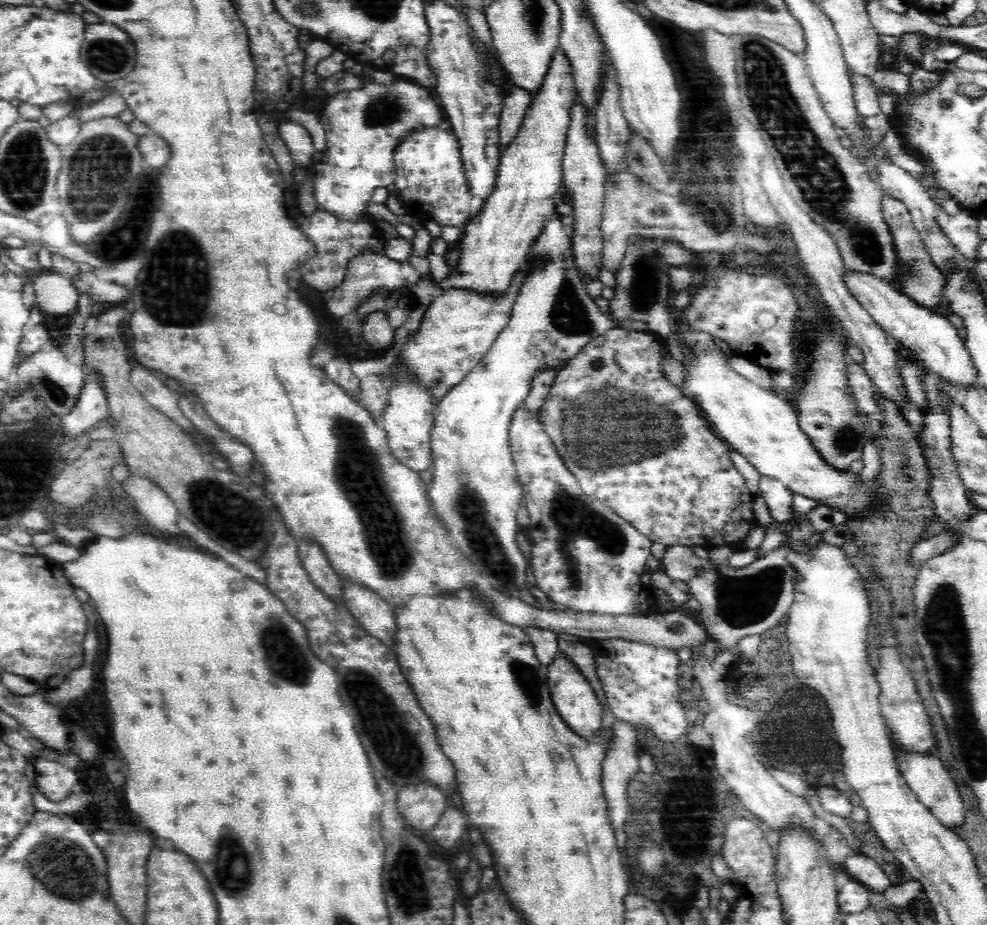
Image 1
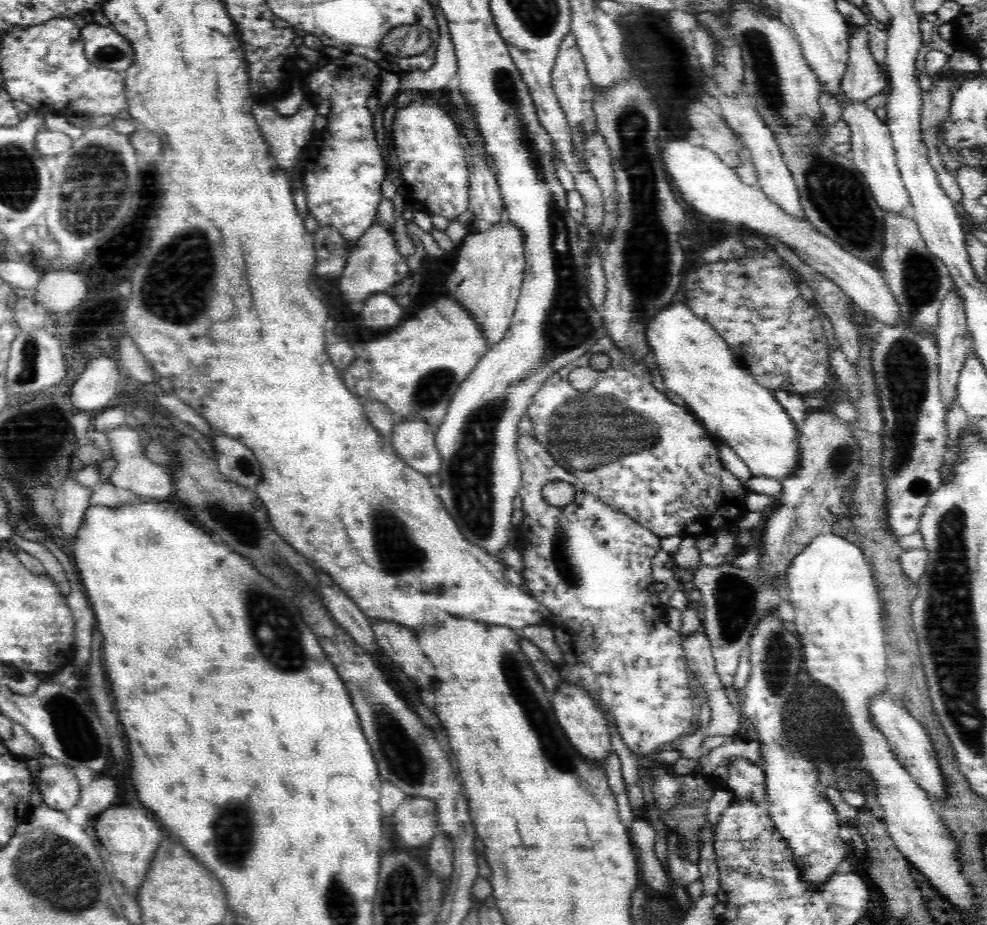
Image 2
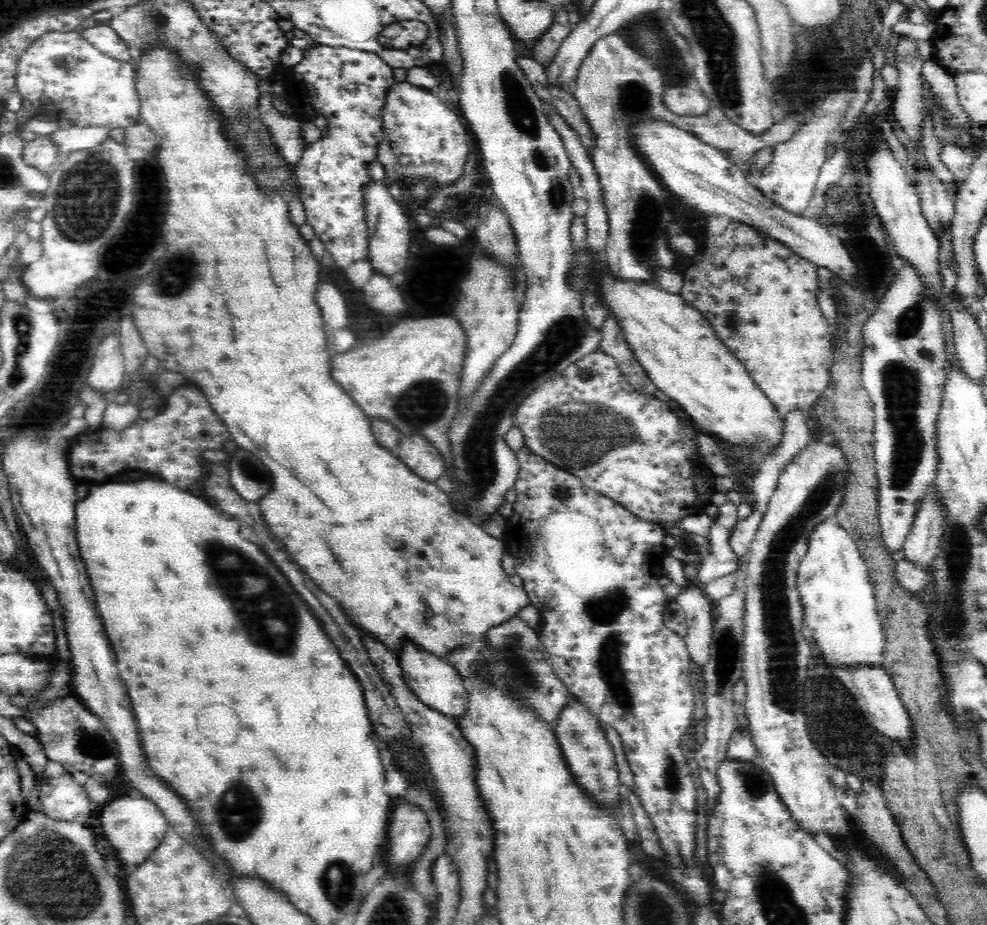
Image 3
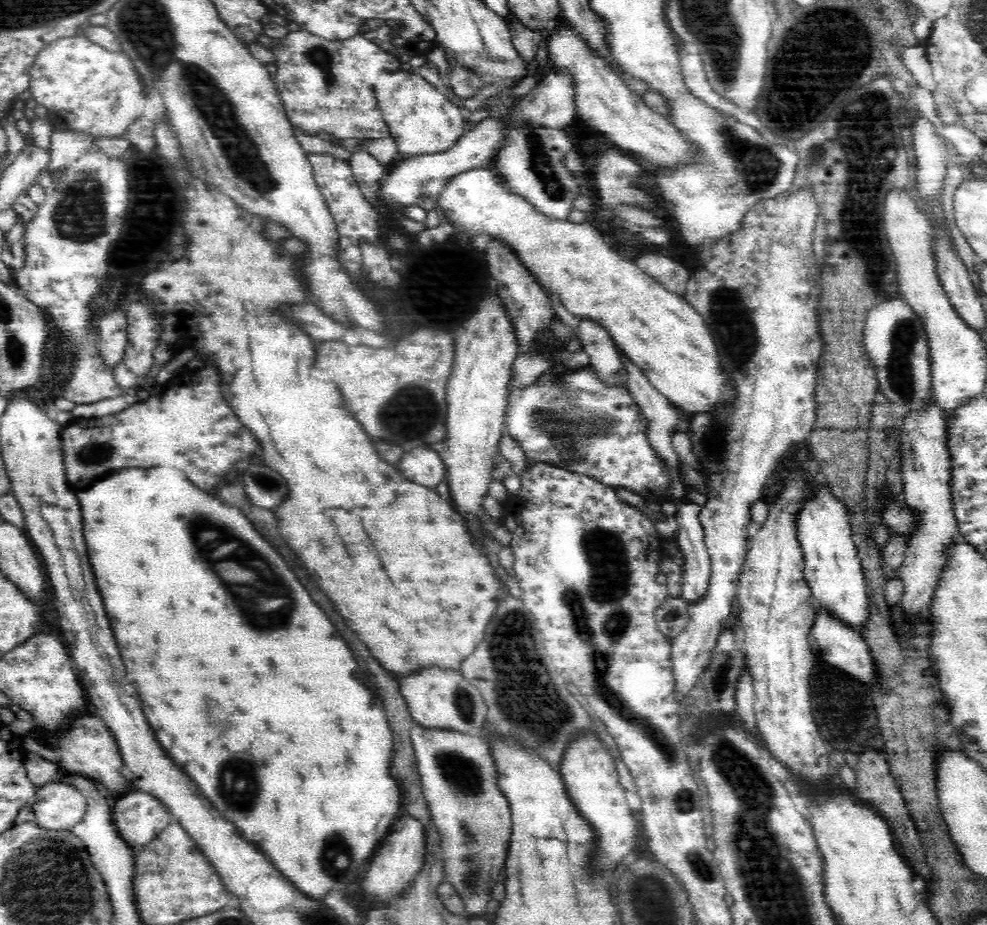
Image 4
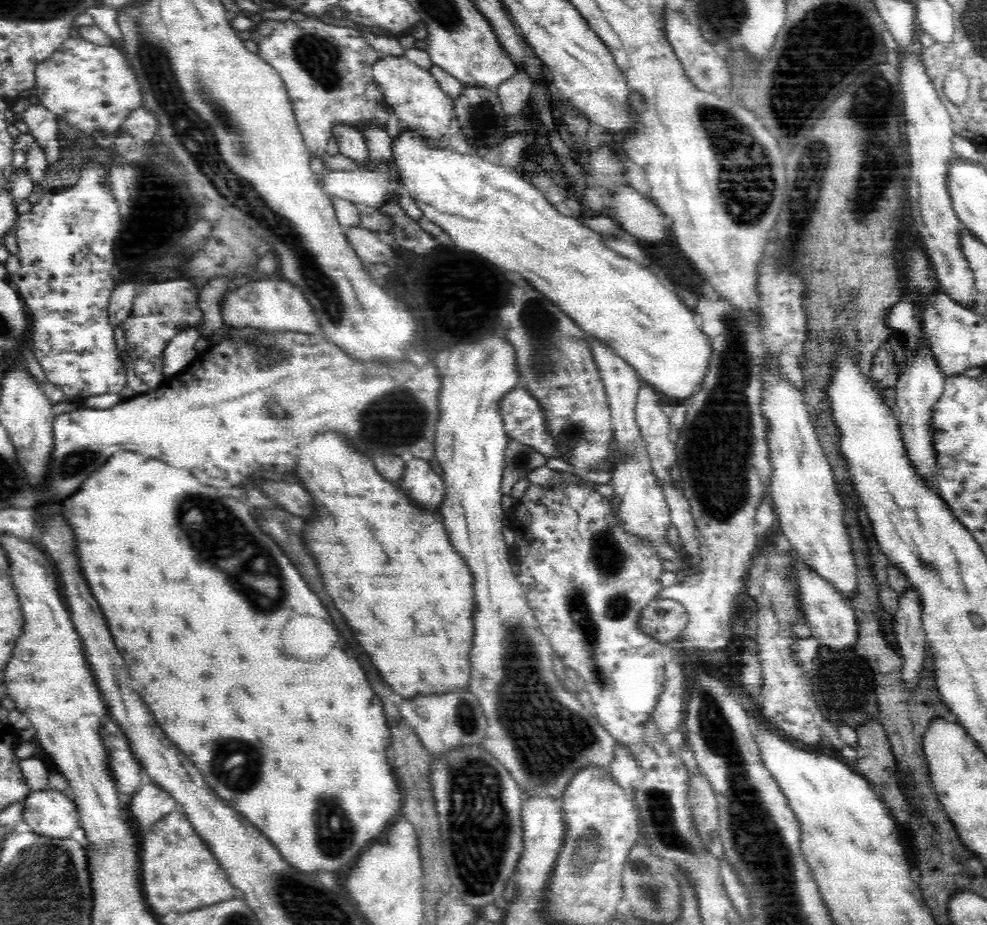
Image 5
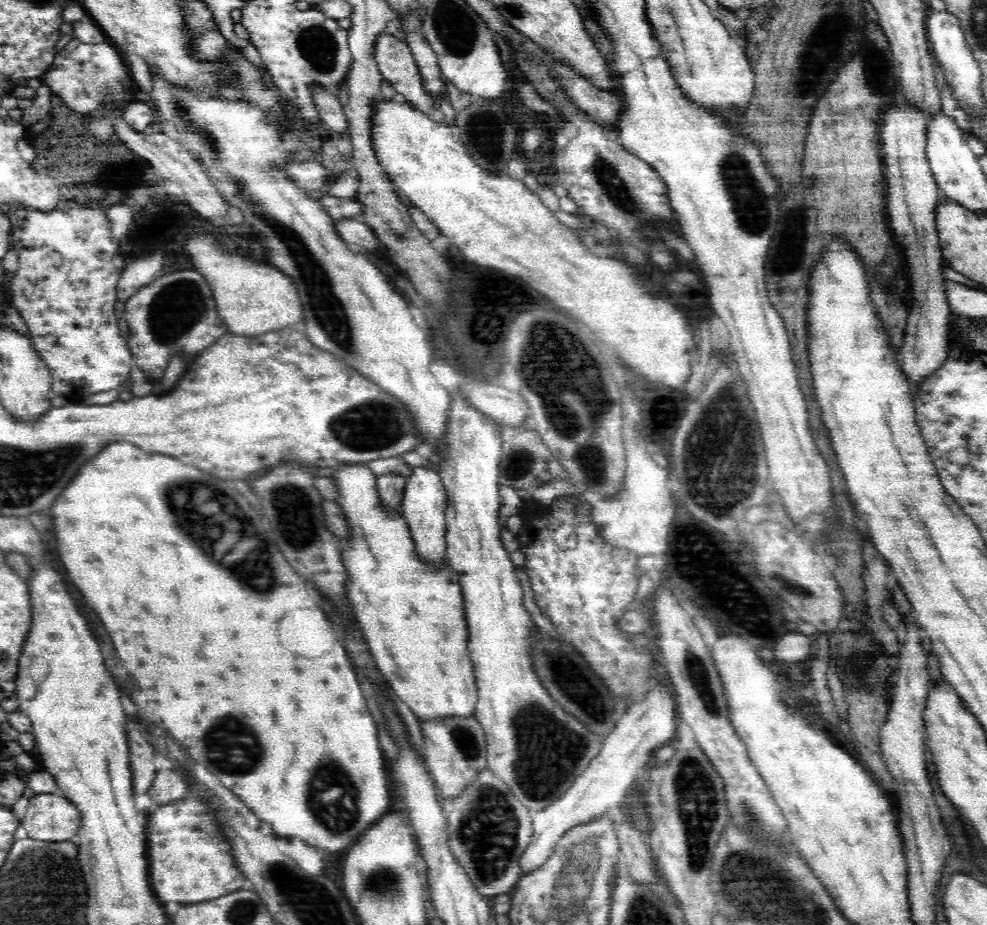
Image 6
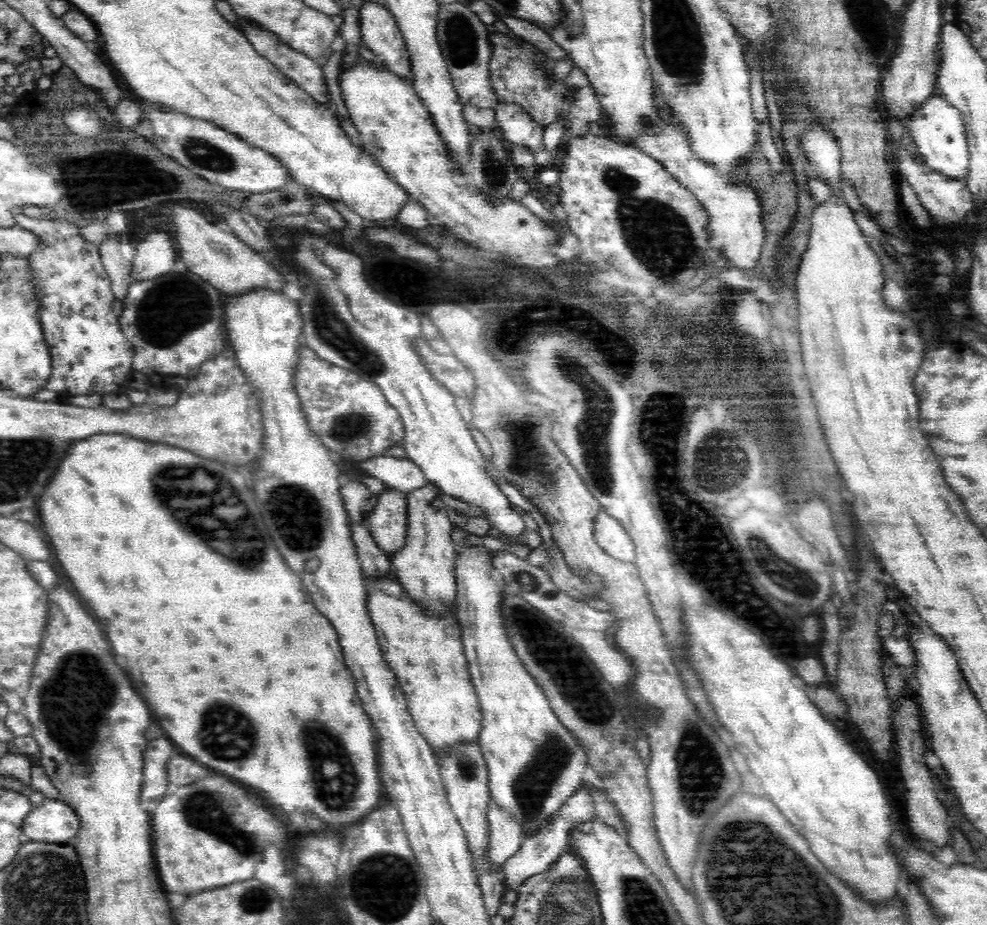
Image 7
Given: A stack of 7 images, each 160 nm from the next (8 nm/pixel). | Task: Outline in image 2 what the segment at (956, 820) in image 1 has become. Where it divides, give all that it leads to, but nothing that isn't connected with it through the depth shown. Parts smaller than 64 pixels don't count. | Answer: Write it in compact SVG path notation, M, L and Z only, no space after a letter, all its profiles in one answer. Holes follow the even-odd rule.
M887 690L872 700L870 709L875 726L878 726L880 732L887 738L890 750L899 759L900 764L914 777L929 797L943 801L947 797L947 779L943 777L938 756L924 727L920 726L920 723L902 705L897 704Z

